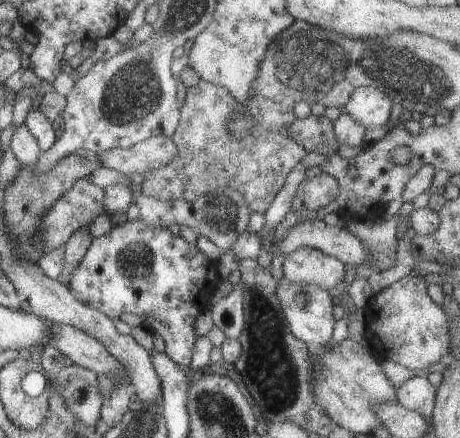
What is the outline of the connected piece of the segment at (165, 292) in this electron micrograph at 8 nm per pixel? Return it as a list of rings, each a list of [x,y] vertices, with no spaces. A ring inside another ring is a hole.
[[[137,217],[119,225],[112,224],[107,232],[92,238],[85,254],[70,274],[69,289],[80,303],[101,311],[111,320],[119,318],[124,312],[137,314],[141,318],[140,324],[162,336],[165,354],[183,367],[190,363],[197,338],[194,320],[201,310],[206,309],[211,293],[204,279],[208,266],[209,260],[195,245],[188,244],[180,235],[173,235],[168,228],[150,227]]]

